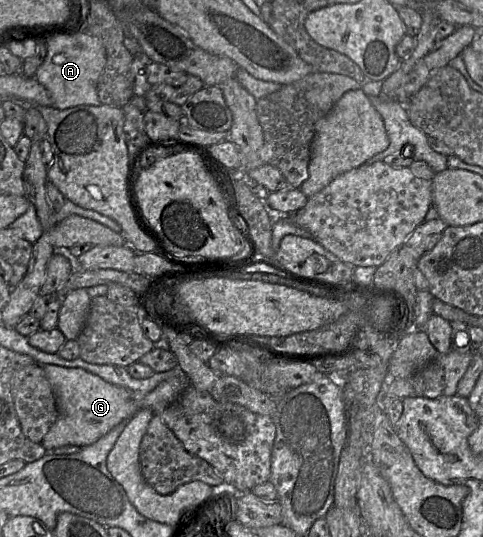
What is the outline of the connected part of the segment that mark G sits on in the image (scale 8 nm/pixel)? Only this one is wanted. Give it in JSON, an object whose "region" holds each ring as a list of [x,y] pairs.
{"region":[[[54,364],[43,365],[43,368],[52,388],[58,411],[55,423],[41,442],[47,452],[67,445],[79,447],[91,445],[122,421],[129,420],[141,409],[150,409],[154,414],[161,414],[190,385],[187,376],[171,378],[161,382],[151,392],[141,393],[108,383],[82,368],[66,368]]]}

